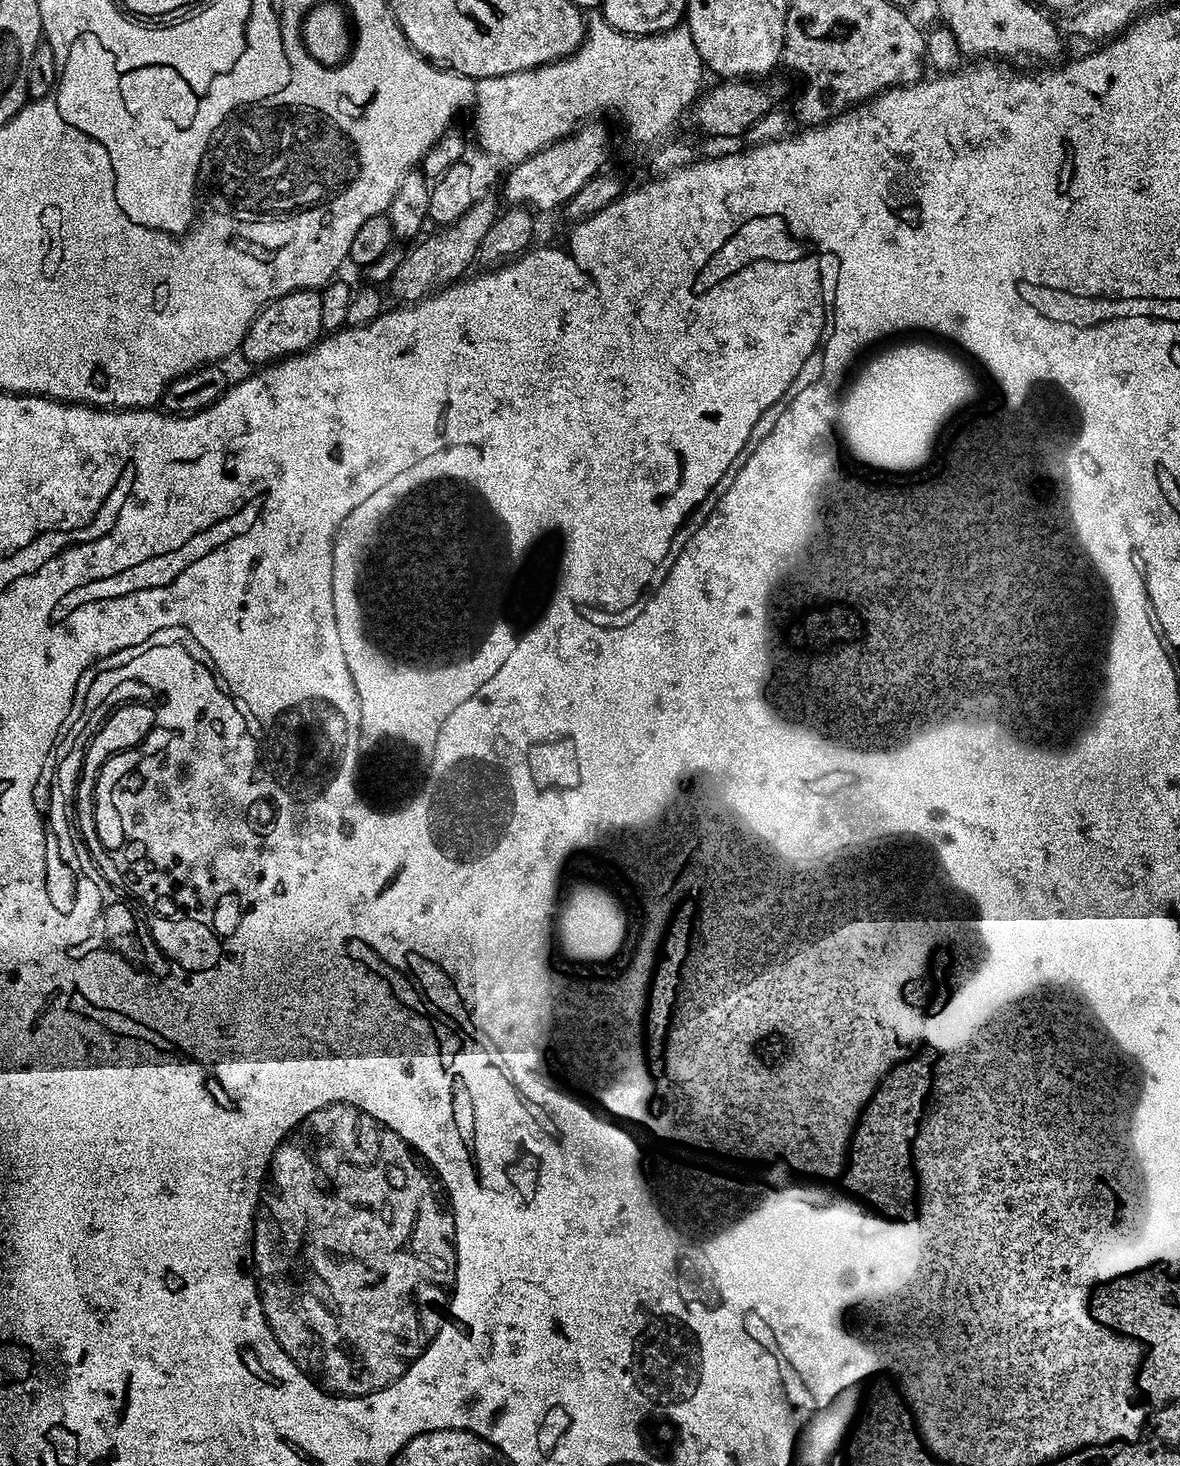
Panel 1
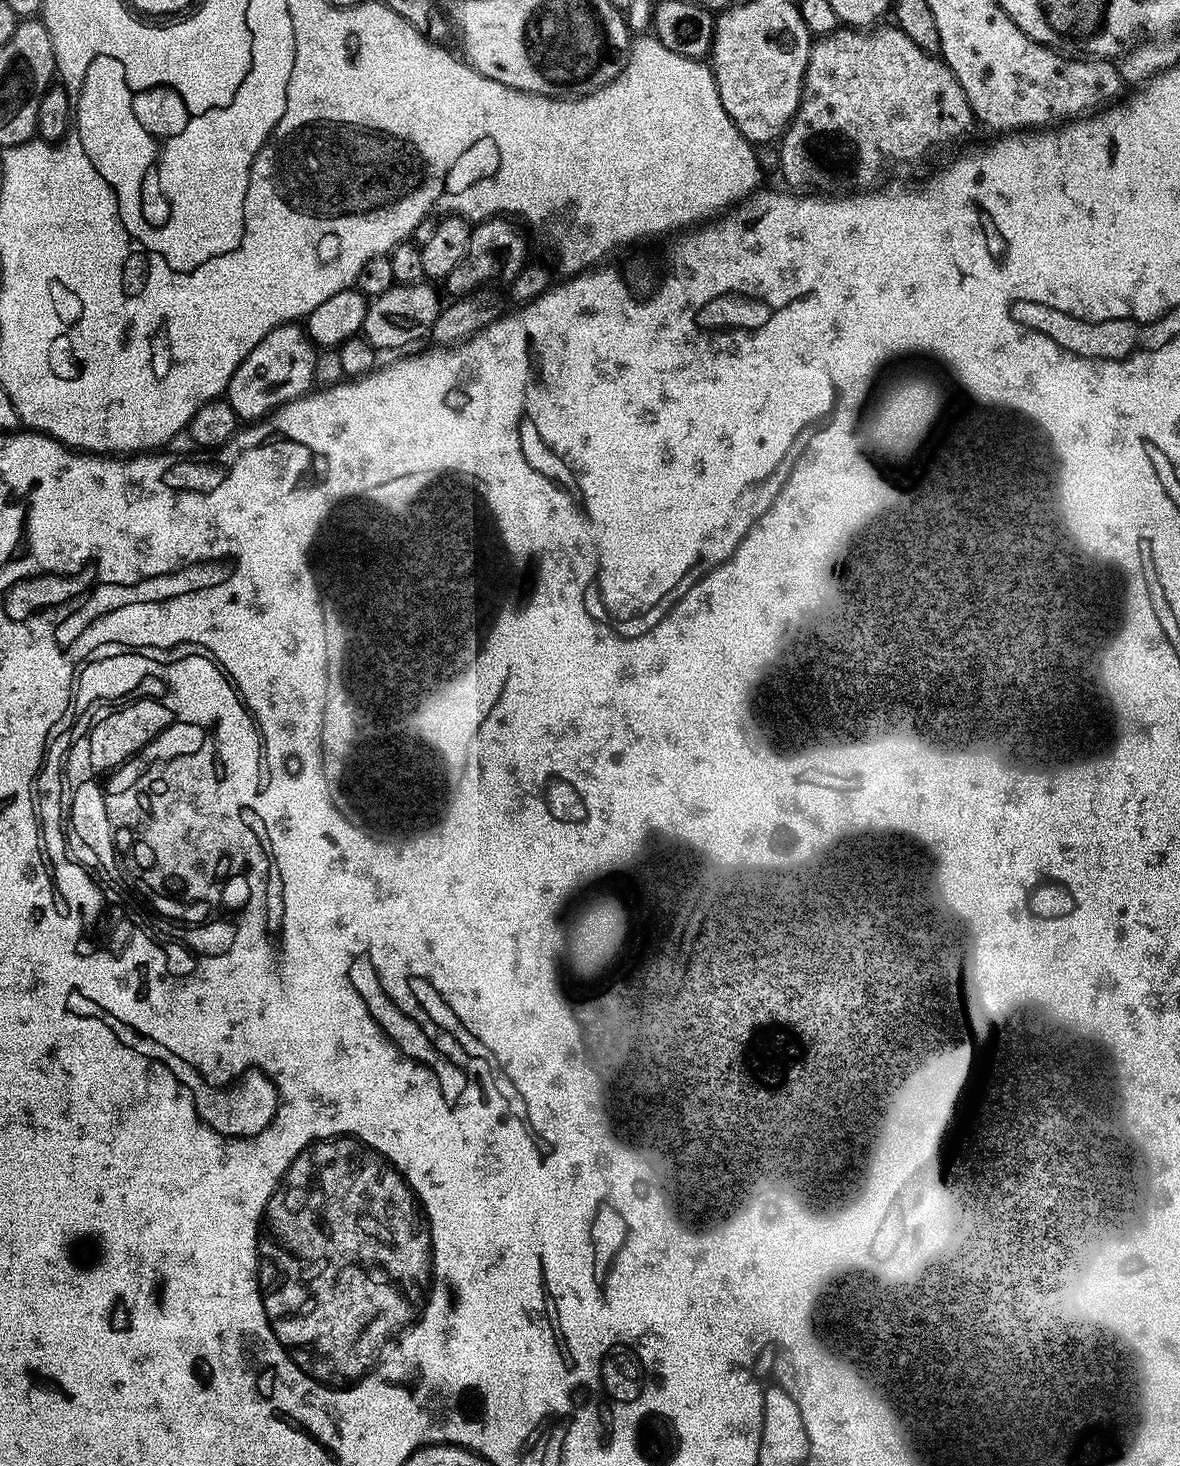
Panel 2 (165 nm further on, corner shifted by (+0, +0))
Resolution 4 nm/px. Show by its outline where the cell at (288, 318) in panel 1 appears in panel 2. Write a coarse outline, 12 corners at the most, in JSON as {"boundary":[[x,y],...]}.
{"boundary":[[270,330],[228,383],[237,421],[259,422],[314,388],[316,344]]}

